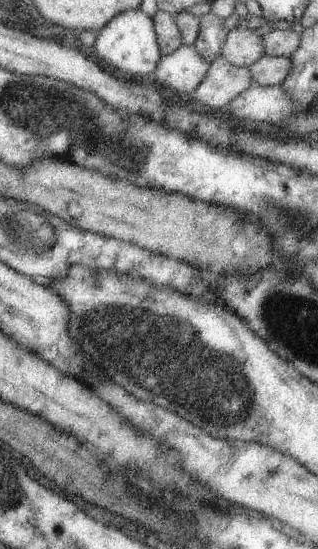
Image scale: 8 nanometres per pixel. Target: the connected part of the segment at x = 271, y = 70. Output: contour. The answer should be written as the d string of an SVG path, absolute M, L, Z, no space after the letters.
M261 56L253 64L247 66L249 76L255 86L279 86L291 72L291 60L289 58L271 58L271 56Z

